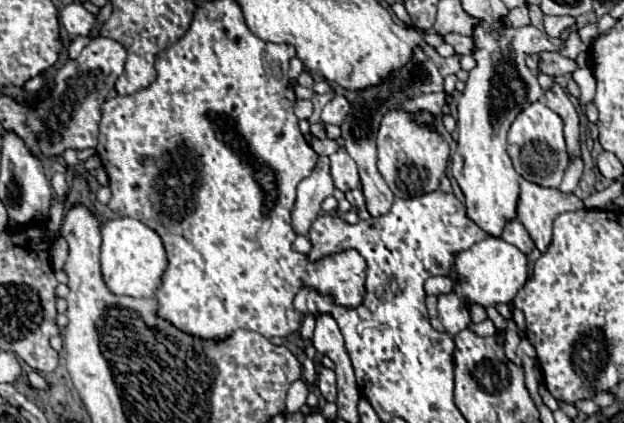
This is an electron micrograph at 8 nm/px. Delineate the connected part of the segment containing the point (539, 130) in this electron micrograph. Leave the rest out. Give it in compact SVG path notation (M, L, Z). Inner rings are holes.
M542 101L530 103L512 123L508 131L508 155L512 157L514 169L528 181L542 187L560 187L564 171L570 163L564 141L564 123L562 119L548 109Z

